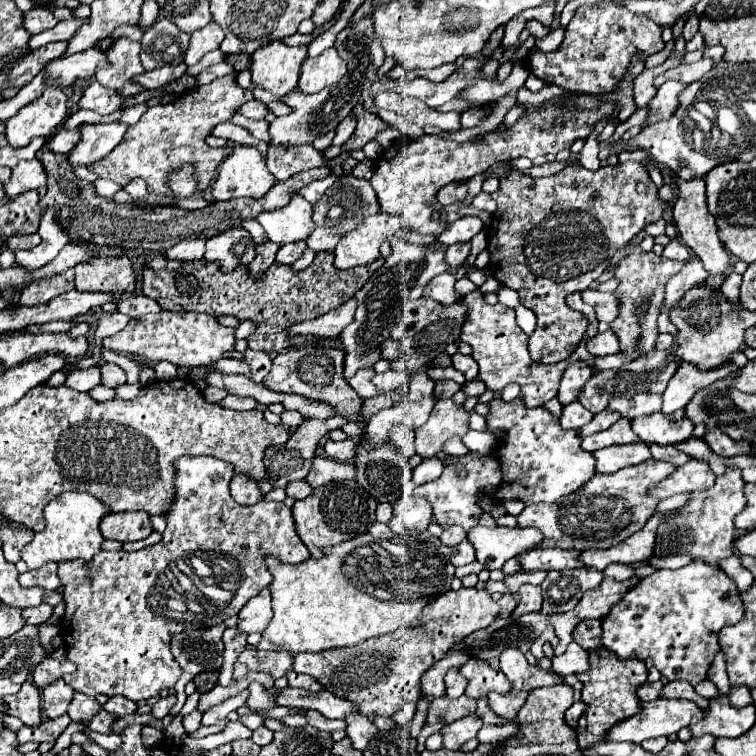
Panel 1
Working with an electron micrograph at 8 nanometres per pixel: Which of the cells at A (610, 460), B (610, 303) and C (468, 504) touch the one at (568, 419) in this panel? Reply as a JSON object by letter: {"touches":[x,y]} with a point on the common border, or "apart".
{"A":"apart","B":"apart","C":{"touches":[565,429]}}

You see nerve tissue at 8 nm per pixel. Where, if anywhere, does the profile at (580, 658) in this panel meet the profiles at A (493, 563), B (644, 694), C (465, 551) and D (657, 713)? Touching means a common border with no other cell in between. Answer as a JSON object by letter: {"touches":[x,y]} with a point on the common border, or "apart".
{"A":"apart","B":"apart","C":"apart","D":"apart"}

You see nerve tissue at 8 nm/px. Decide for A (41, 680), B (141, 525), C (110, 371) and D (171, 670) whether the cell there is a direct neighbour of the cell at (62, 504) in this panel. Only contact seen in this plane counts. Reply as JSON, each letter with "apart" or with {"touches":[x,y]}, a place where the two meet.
{"A":"apart","B":{"touches":[99,524]},"C":"apart","D":{"touches":[81,559]}}

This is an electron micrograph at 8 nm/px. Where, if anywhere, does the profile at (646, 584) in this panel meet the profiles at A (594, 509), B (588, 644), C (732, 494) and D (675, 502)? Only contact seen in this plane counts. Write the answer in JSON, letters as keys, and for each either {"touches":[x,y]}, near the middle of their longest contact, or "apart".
{"A":"apart","B":{"touches":[601,634]},"C":{"touches":[706,563]},"D":"apart"}

